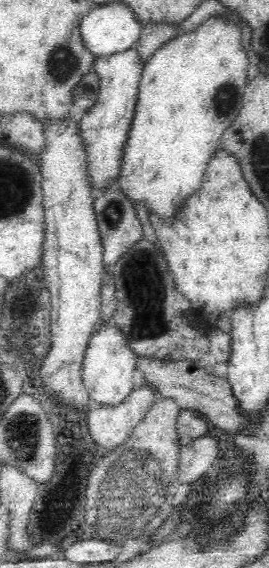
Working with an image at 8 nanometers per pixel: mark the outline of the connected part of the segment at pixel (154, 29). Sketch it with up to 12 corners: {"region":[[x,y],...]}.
{"region":[[143,24],[137,50],[146,63],[163,42],[174,38],[179,24]]}

